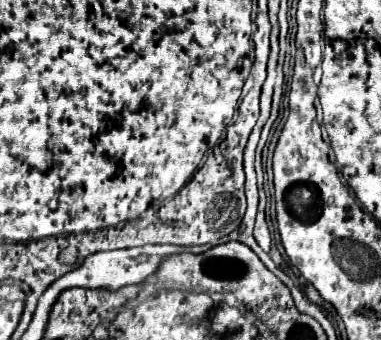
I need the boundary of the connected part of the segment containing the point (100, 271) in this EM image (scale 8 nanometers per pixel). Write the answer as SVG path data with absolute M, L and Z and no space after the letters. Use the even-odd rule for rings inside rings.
M214 241L204 243L204 245L172 245L172 243L148 243L159 245L144 245L144 247L132 247L132 249L116 249L116 251L104 251L104 253L92 253L88 255L74 271L68 271L66 275L62 275L60 279L56 279L44 293L40 299L56 299L60 295L60 291L70 289L70 287L88 287L88 289L96 289L96 287L106 287L106 289L120 289L128 283L142 283L146 279L146 275L154 273L160 259L164 255L170 253L204 253L216 246ZM168 244L168 245L163 245ZM186 247L186 249L184 249Z

